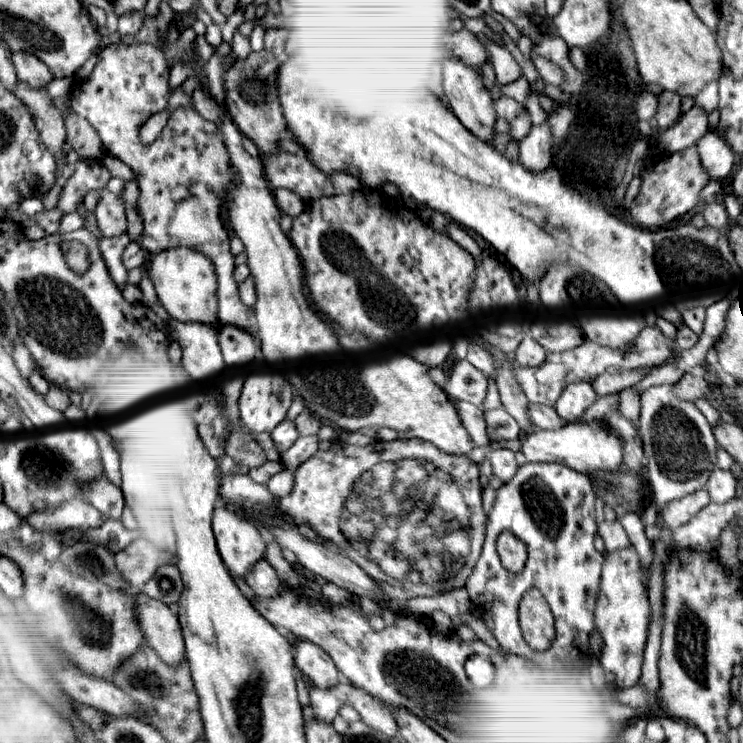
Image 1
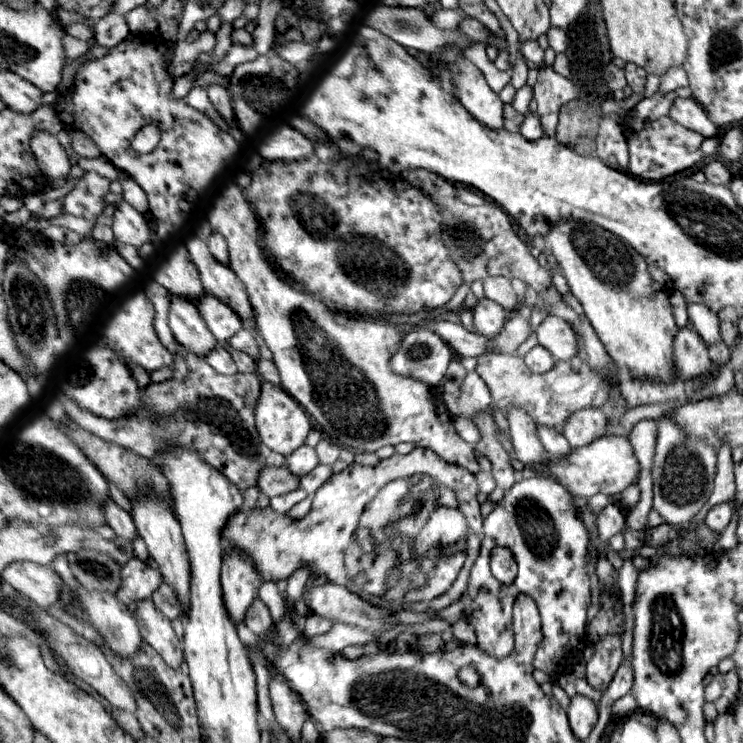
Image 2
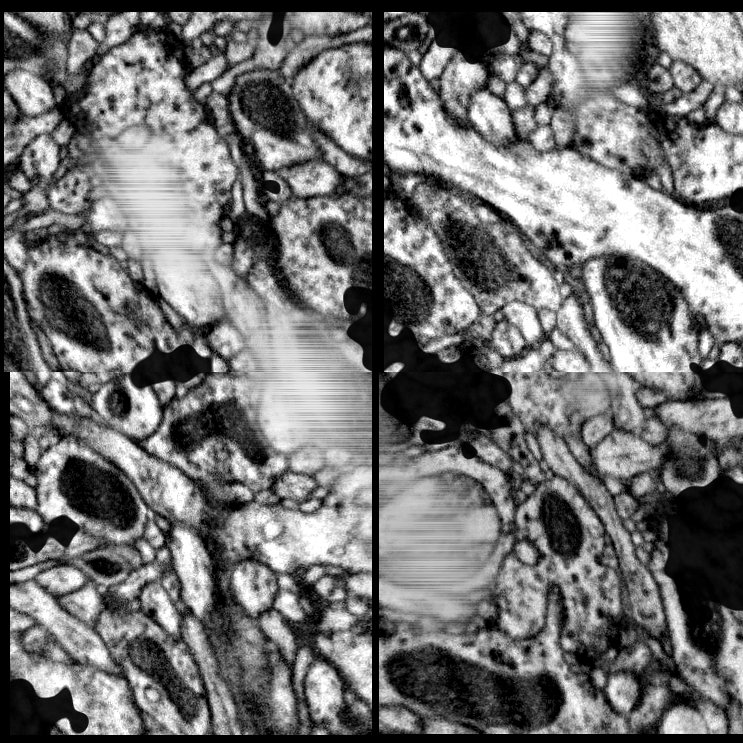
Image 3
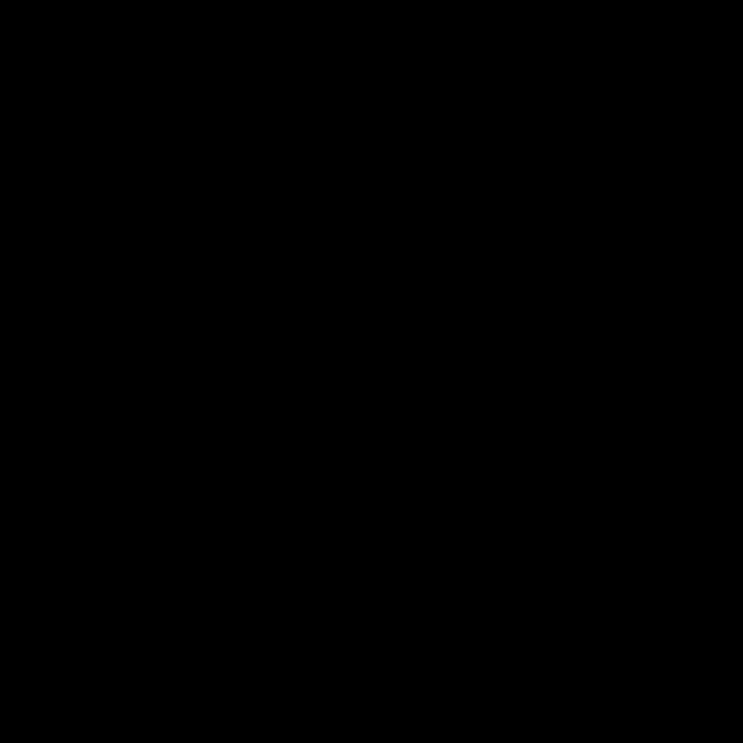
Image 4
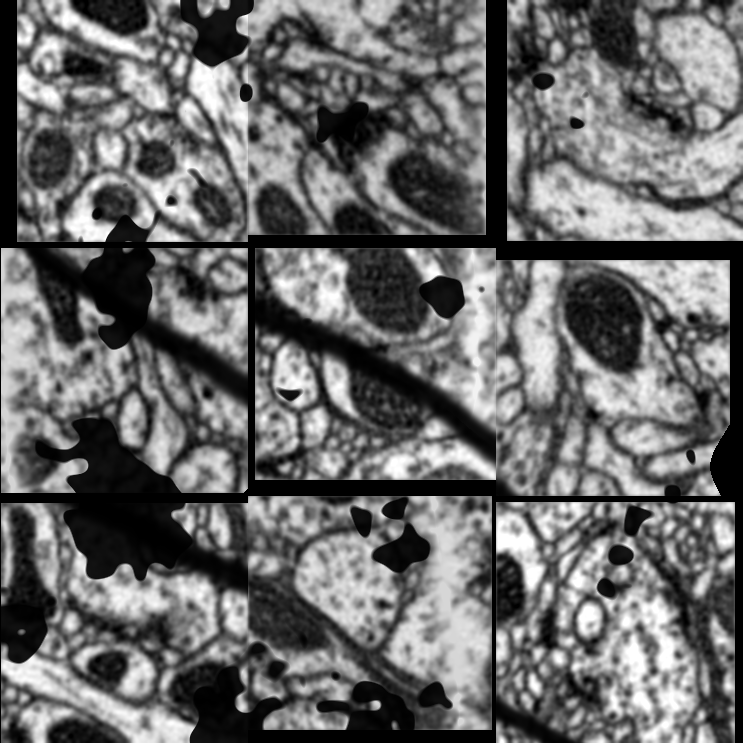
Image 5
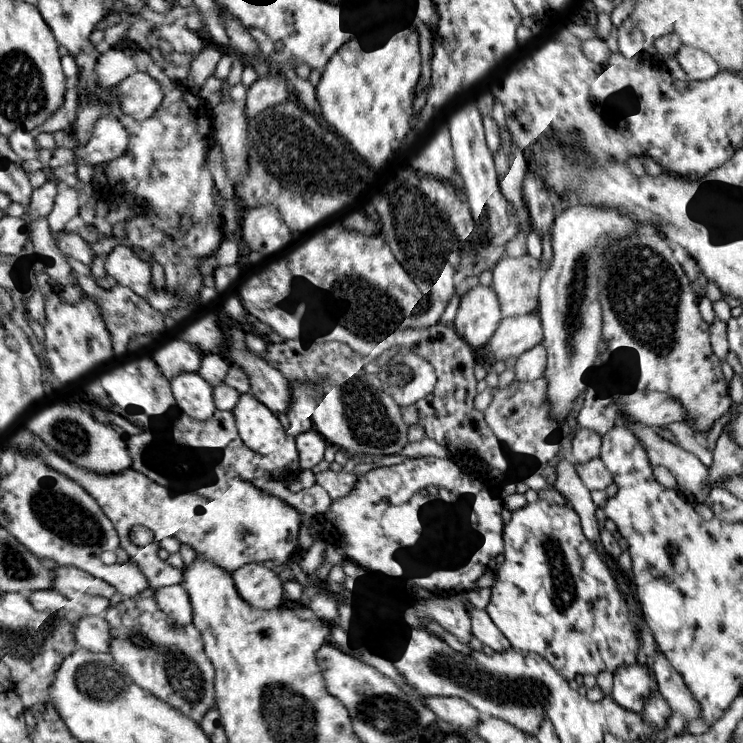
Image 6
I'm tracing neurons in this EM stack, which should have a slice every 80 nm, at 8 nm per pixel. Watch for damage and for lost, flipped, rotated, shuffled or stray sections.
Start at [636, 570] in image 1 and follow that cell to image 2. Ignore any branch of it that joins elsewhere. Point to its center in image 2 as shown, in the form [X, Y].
[599, 672]

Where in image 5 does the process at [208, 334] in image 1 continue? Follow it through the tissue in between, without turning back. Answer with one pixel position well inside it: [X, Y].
[238, 606]

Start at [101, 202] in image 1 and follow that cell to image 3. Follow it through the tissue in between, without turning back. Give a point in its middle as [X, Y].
[104, 216]

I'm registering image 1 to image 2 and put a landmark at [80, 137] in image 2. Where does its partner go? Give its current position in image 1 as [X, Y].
[91, 129]

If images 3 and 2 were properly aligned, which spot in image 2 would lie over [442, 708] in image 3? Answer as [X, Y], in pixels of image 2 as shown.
[418, 735]

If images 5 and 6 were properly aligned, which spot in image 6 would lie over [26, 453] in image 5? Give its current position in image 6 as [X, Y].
[536, 688]

